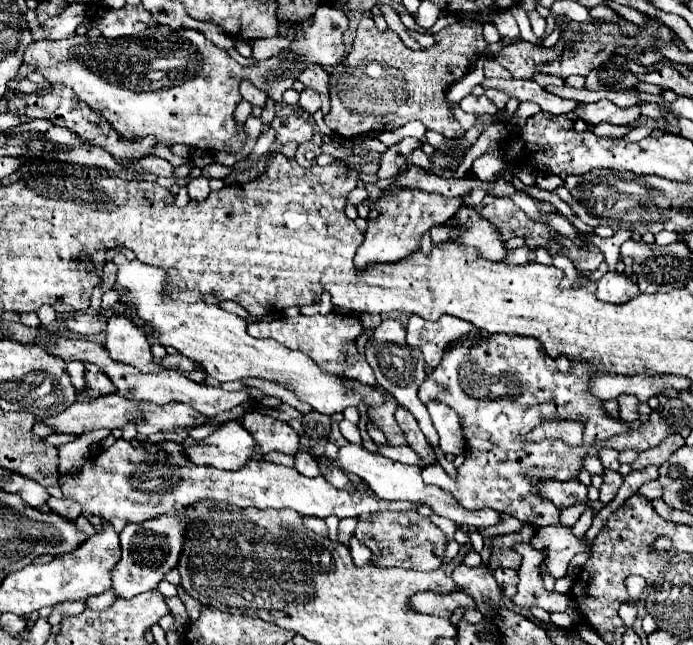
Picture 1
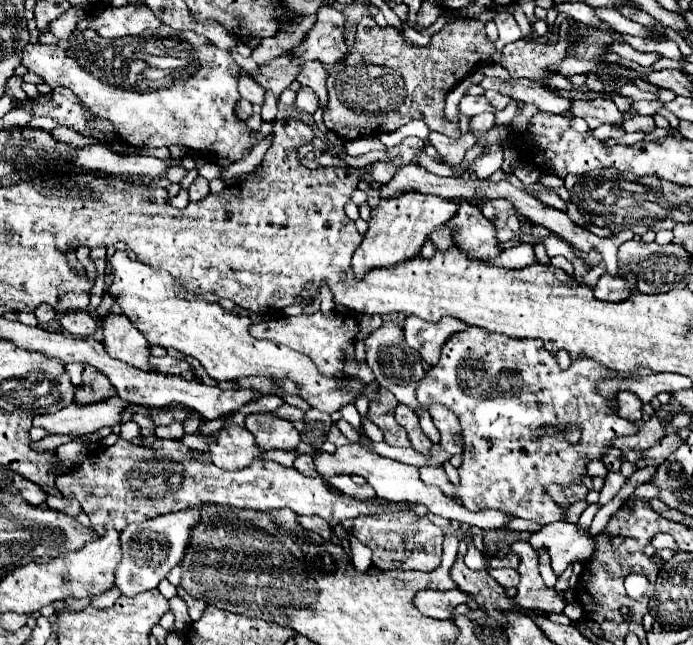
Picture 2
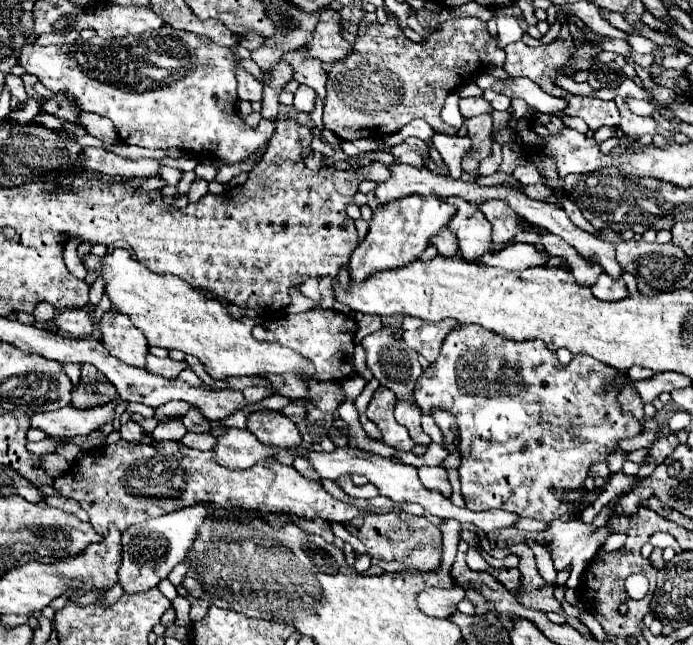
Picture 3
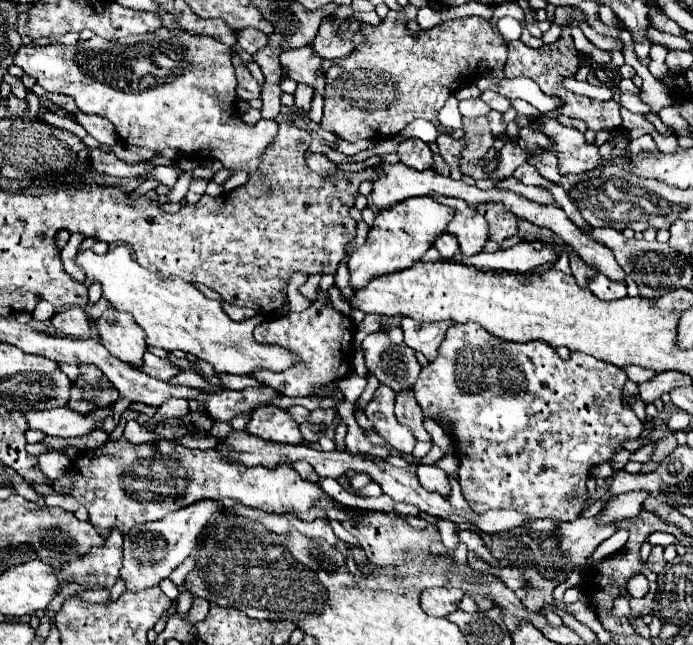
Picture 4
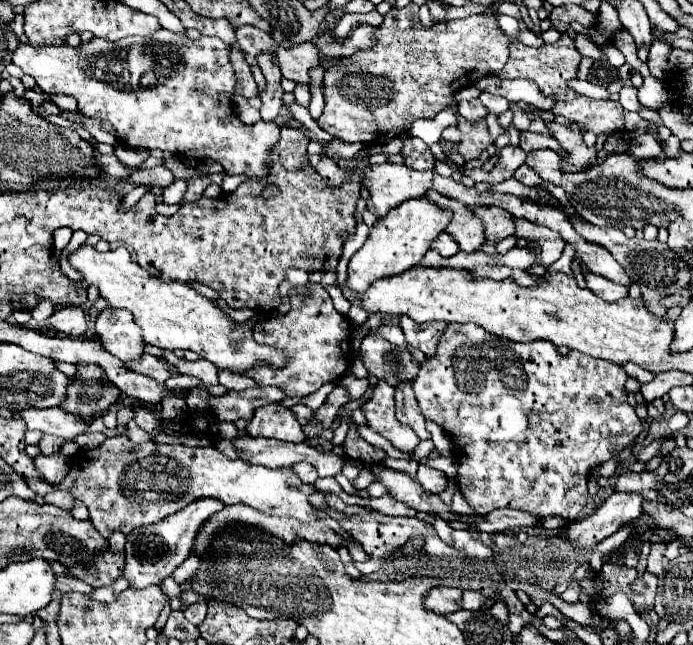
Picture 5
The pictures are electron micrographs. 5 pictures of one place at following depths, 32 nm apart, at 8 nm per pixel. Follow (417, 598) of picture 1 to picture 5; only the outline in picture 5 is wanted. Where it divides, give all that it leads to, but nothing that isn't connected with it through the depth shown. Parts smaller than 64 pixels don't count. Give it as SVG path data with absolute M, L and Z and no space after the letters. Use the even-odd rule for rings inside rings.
M434 586L426 600L424 606L428 610L434 610L436 614L448 614L448 612L456 612L462 610L462 588L454 588L454 586Z

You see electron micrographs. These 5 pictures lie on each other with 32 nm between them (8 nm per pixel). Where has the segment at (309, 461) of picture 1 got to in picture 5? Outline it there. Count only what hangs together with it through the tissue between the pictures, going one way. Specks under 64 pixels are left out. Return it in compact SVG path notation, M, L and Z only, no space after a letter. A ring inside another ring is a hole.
M296 464L296 468L292 468L294 474L304 482L304 484L314 484L318 474L316 474L316 468L312 464Z

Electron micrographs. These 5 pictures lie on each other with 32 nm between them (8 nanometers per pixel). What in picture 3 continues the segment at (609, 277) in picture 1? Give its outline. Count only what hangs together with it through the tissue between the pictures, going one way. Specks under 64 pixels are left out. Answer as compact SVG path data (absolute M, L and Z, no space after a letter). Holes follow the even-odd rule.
M600 274L596 286L590 286L592 294L600 300L622 300L628 296L624 280L612 280L608 274Z

